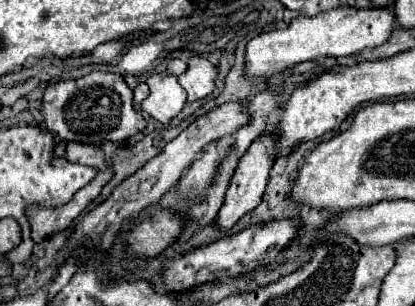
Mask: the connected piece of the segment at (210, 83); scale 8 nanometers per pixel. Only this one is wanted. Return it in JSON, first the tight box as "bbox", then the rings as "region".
{"bbox":[179,57,217,103],"region":[[[191,57],[187,73],[179,75],[179,83],[187,91],[187,103],[209,97],[215,89],[217,67],[203,57]]]}

